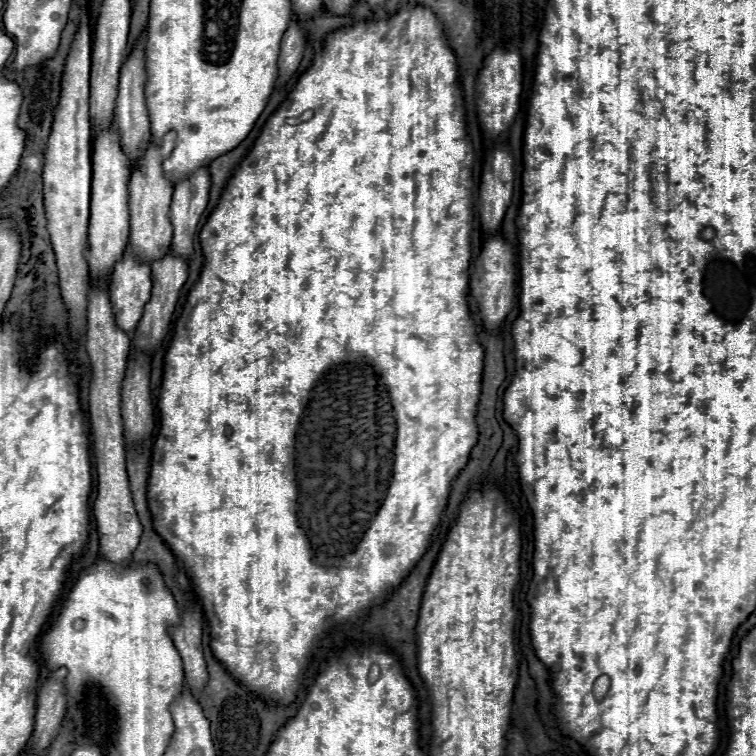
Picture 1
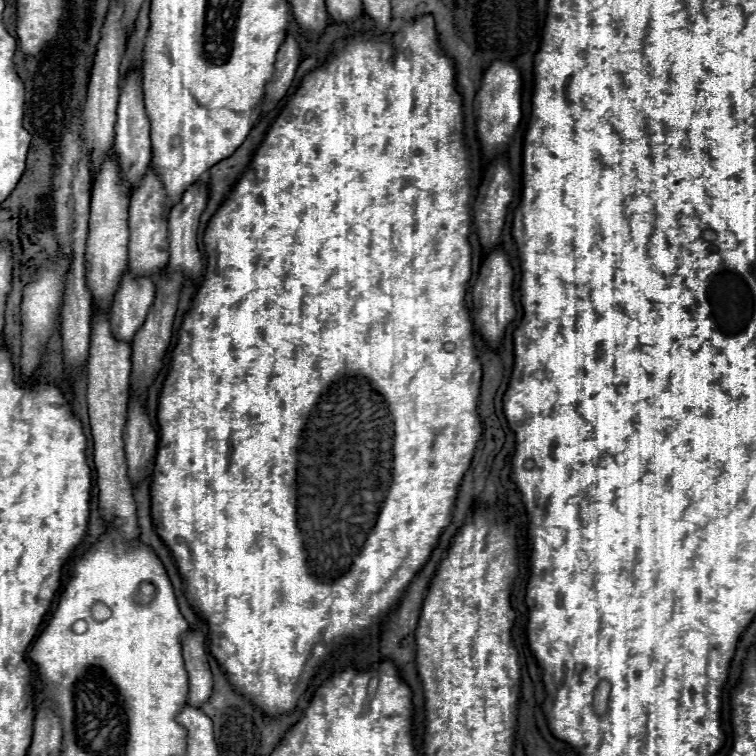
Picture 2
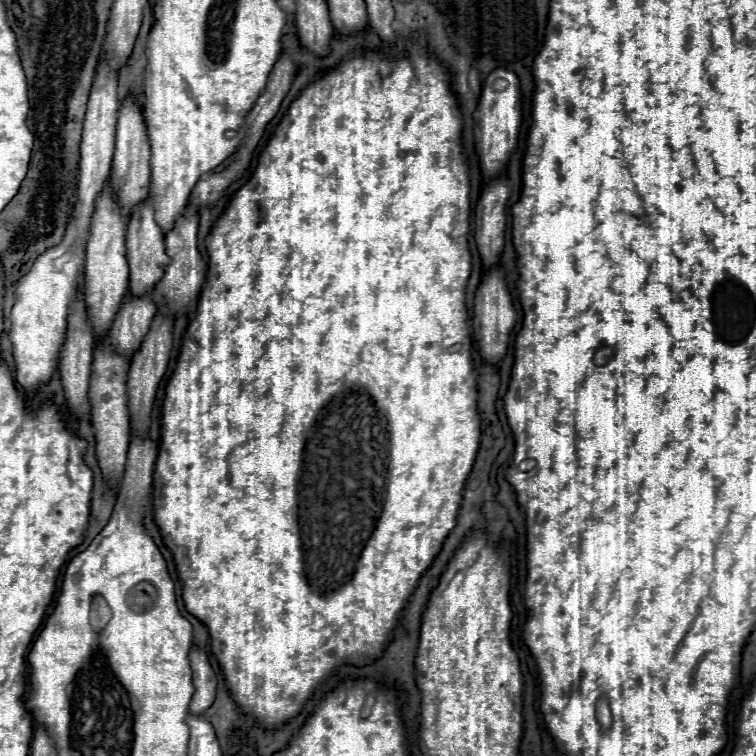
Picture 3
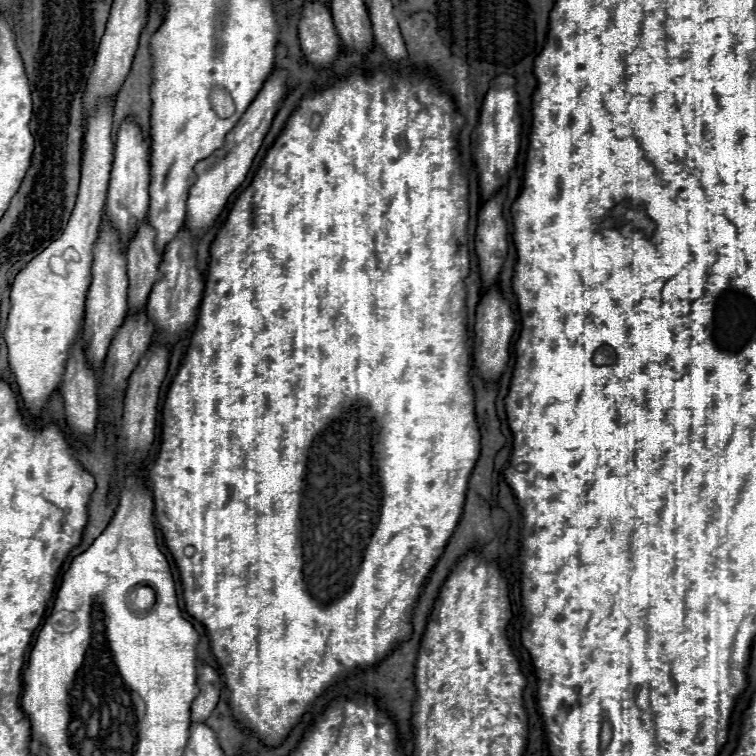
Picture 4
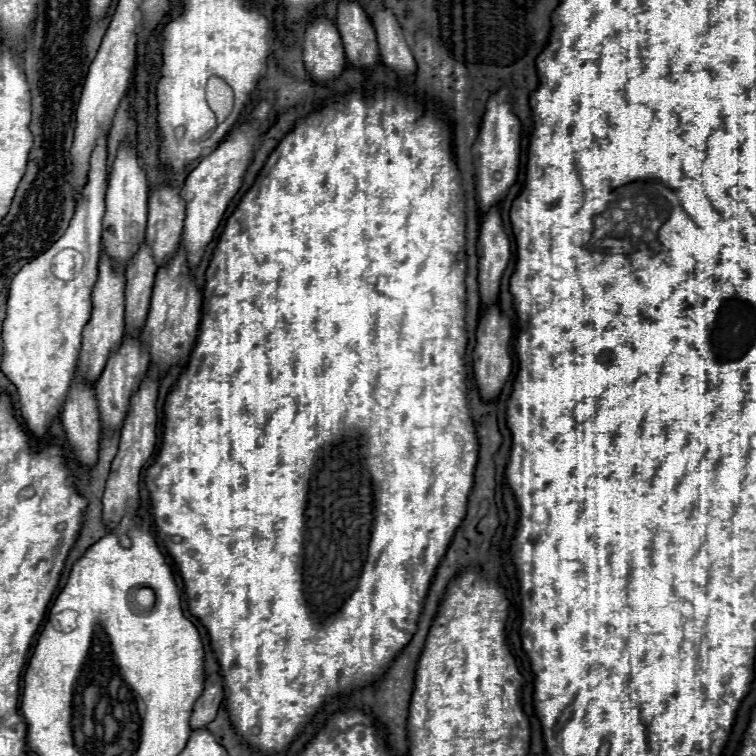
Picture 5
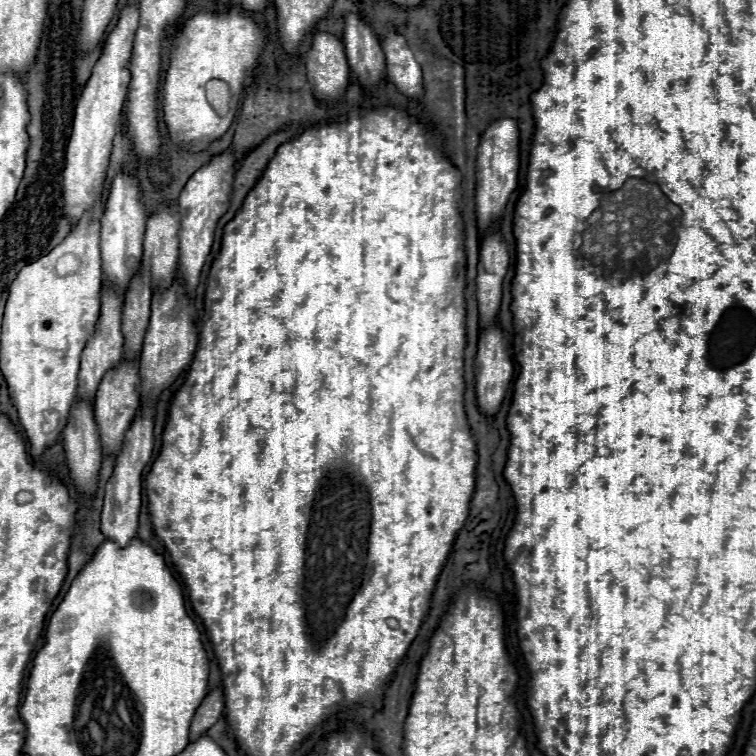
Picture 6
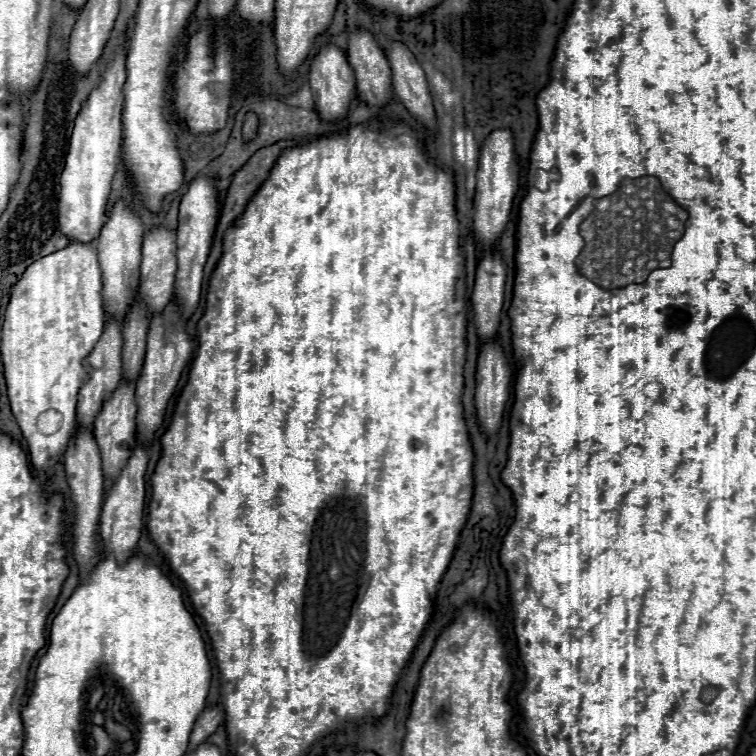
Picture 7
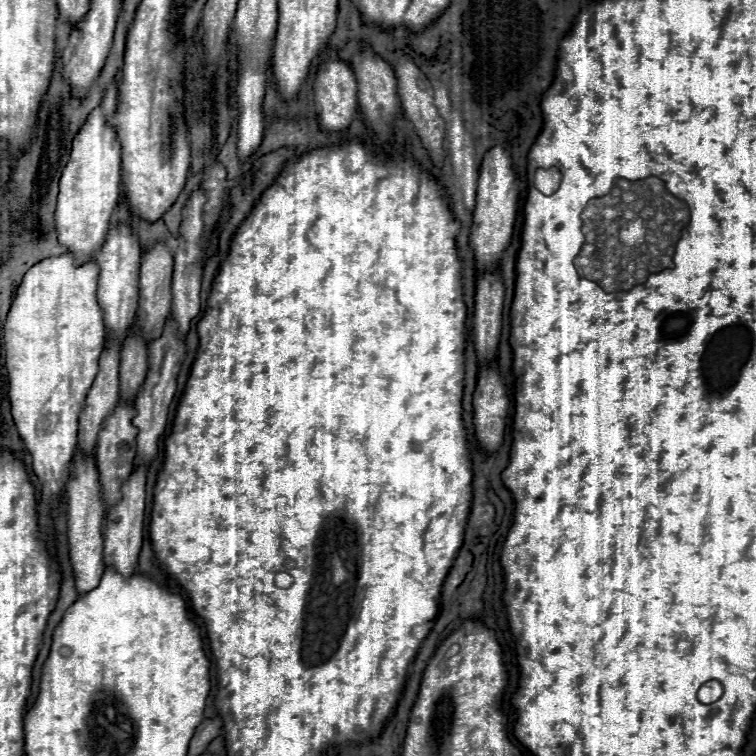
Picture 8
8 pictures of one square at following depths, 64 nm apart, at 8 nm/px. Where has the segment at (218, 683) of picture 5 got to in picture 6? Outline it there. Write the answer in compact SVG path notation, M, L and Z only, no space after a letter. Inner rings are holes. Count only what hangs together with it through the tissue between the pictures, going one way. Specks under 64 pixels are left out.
M220 690L210 692L202 700L200 708L196 710L196 716L190 726L190 740L194 742L194 740L198 740L198 736L204 736L204 732L208 732L222 718L222 710L224 710L222 692Z

